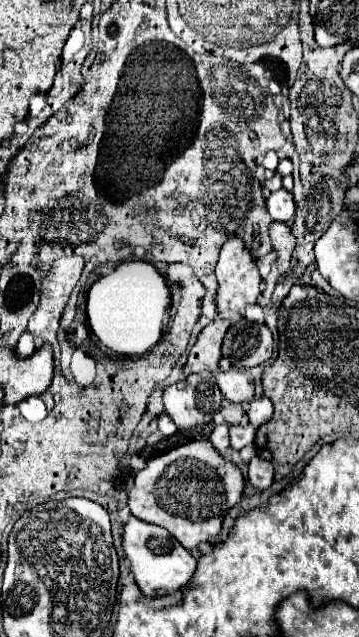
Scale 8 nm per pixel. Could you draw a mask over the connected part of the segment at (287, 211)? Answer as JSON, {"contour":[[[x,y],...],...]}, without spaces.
{"contour":[[[277,190],[267,198],[267,212],[271,214],[273,220],[277,222],[289,222],[295,214],[295,202],[293,194],[287,190]]]}

